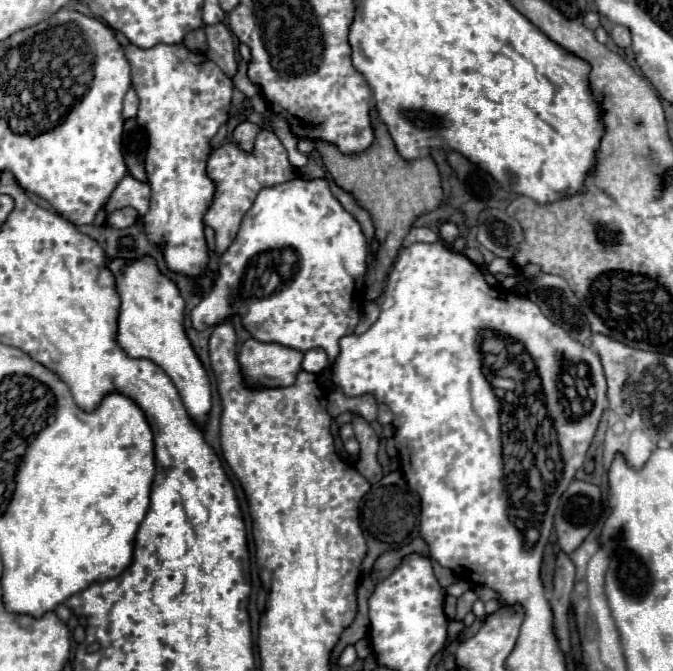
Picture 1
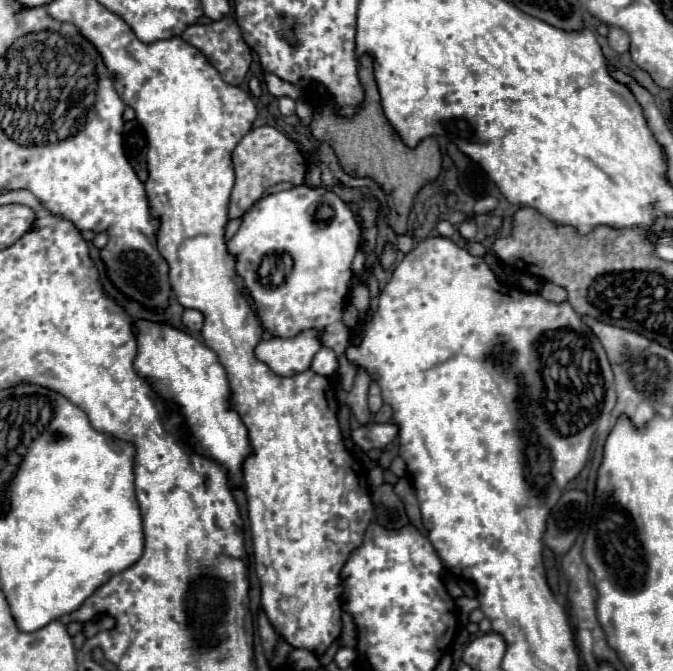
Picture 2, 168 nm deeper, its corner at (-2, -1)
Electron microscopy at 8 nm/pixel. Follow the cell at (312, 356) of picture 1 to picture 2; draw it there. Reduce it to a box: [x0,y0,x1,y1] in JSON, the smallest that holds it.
[312,347,338,377]

